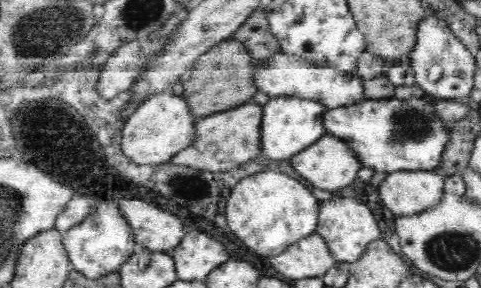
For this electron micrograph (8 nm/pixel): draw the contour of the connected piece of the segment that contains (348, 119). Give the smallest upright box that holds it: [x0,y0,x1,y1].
[324,99,449,172]

